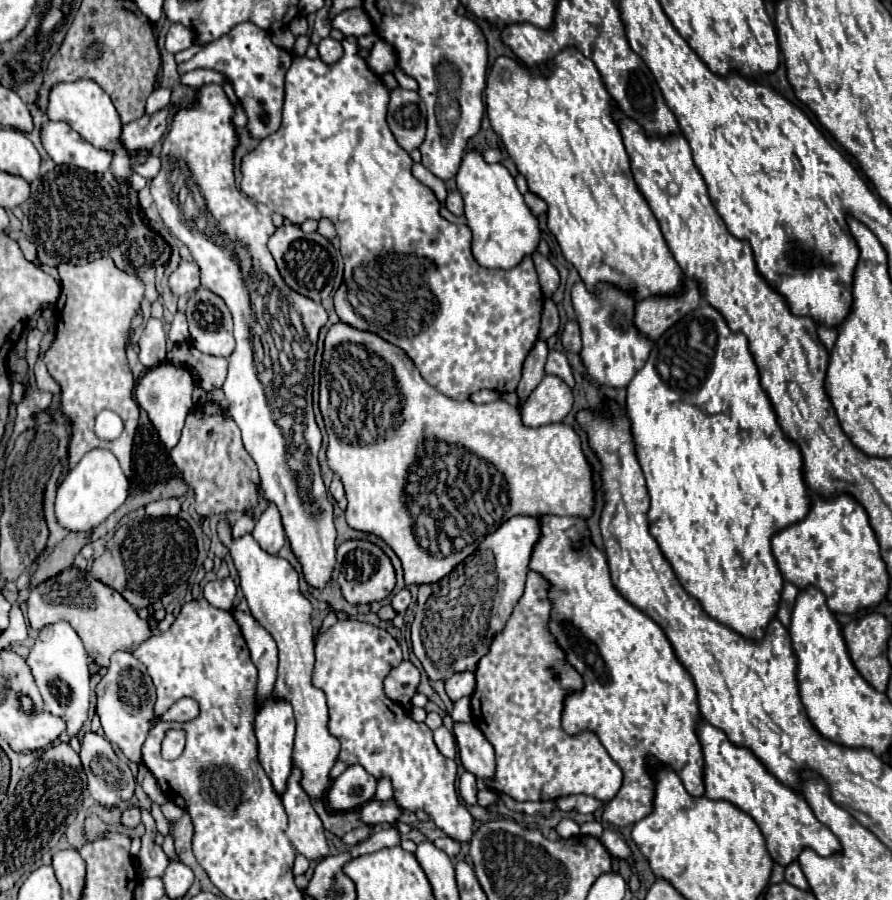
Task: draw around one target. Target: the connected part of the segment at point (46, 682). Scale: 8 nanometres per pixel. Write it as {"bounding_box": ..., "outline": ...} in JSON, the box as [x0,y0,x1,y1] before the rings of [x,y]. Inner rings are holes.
{"bounding_box":[26,622,90,742],"outline":[[[56,622],[42,628],[26,662],[32,668],[36,684],[44,698],[44,708],[66,722],[66,732],[62,732],[60,742],[70,742],[72,738],[78,738],[90,710],[90,672],[88,654],[74,628],[68,622]]]}

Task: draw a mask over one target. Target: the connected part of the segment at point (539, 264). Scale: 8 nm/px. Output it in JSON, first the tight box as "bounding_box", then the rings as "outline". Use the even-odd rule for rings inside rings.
{"bounding_box":[532,252,560,298],"outline":[[[534,252],[532,254],[532,262],[536,266],[536,272],[538,272],[538,278],[540,278],[540,286],[542,286],[542,292],[546,298],[552,296],[552,292],[558,288],[560,284],[560,278],[558,278],[558,270],[550,264],[550,260],[546,256],[542,256],[540,252]]]}

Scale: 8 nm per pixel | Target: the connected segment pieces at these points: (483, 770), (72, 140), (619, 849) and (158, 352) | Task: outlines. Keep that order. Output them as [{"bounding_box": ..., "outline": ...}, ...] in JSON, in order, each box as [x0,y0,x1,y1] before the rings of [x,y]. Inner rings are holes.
[{"bounding_box":[454,724,496,780],"outline":[[[454,724],[462,764],[480,780],[492,780],[496,772],[494,748],[476,724]]]},{"bounding_box":[42,122,112,174],"outline":[[[48,122],[42,126],[42,144],[56,164],[72,164],[76,168],[88,170],[90,174],[104,174],[110,168],[112,156],[104,150],[86,144],[78,132],[68,124]]]},{"bounding_box":[599,829,631,859],"outline":[[[604,829],[599,838],[602,844],[607,848],[610,854],[619,859],[628,859],[631,856],[631,850],[621,836],[612,829]]]},{"bounding_box":[138,316,166,368],"outline":[[[150,316],[138,344],[140,344],[138,356],[146,368],[162,364],[166,360],[166,332],[162,328],[162,320]]]}]

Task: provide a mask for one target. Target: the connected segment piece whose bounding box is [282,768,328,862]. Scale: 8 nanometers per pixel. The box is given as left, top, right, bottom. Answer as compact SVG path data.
M292 768L292 776L288 780L288 788L282 794L282 804L288 814L286 836L304 858L320 860L328 856L328 842L324 836L322 822L314 812L310 798L300 786L300 770Z

